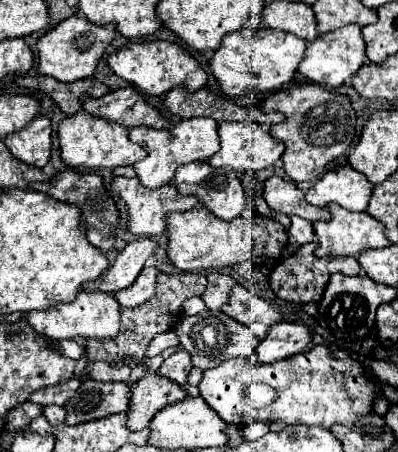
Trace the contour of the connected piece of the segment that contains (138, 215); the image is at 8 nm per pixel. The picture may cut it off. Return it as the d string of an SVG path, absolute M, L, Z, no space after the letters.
M114 177L112 189L118 193L118 197L126 203L128 207L128 223L126 229L134 235L162 235L166 231L166 215L172 211L188 211L198 205L196 197L184 197L180 195L174 185L164 185L158 189L144 189L136 177L126 179L126 177Z

